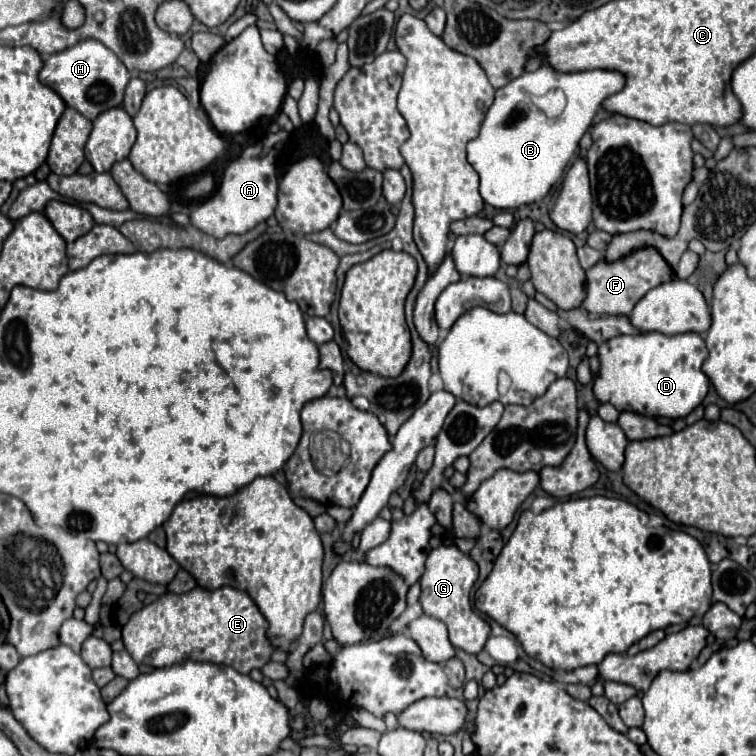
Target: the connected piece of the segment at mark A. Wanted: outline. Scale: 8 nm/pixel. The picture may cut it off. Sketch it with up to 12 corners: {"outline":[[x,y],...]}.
{"outline":[[276,150],[232,160],[190,222],[224,238],[278,204]]}

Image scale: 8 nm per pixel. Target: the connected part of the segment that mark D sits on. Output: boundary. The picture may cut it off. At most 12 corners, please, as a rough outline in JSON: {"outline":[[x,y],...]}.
{"outline":[[696,332],[598,346],[600,404],[686,418],[708,394]]}

